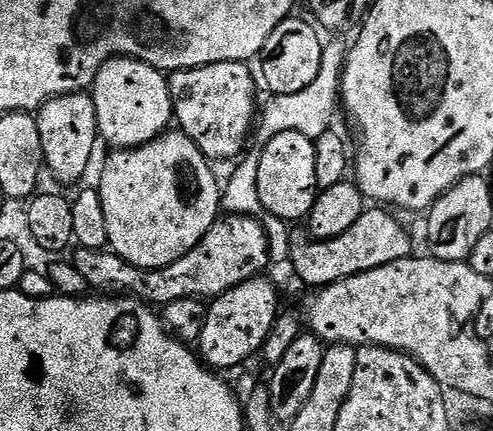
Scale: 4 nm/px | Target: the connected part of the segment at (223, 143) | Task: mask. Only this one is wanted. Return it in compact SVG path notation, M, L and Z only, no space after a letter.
M226 61L202 65L196 69L176 69L170 74L174 120L182 133L193 139L193 143L197 143L199 150L212 163L234 162L242 158L248 148L247 140L253 137L257 125L257 77L253 69L251 74L250 68L252 69L250 64L242 61Z

